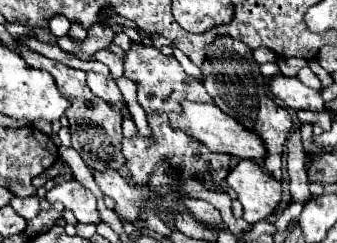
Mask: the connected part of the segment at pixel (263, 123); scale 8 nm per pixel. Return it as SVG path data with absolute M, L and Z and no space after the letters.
M218 36L214 42L206 44L206 58L200 66L202 72L202 84L208 90L208 94L214 98L214 104L230 114L232 118L244 122L244 126L260 130L264 136L264 144L268 146L268 158L264 160L264 168L276 178L282 178L282 148L286 142L286 136L292 128L292 118L286 108L278 106L274 98L268 92L268 80L260 74L260 64L254 60L252 50L240 42L232 40L232 36Z

